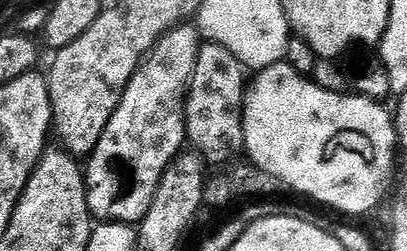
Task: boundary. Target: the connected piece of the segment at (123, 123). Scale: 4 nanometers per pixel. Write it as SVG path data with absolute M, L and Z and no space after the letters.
M183 22L159 40L128 82L120 106L84 164L91 217L102 222L133 225L145 219L162 176L187 143L186 93L196 70L199 47L197 27Z

